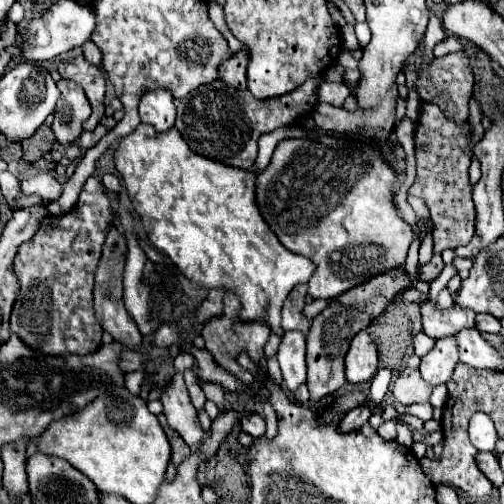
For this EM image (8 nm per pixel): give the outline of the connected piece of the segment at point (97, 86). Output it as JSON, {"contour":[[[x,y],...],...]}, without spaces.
{"contour":[[[79,55],[75,59],[59,63],[59,73],[63,75],[63,79],[75,81],[85,89],[85,95],[93,107],[93,113],[83,123],[83,131],[93,131],[99,125],[101,117],[105,115],[105,109],[103,109],[105,75],[103,75],[103,71],[99,67],[91,65],[83,55]]]}

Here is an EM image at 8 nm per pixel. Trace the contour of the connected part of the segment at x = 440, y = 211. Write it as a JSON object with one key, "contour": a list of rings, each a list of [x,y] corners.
{"contour":[[[421,103],[423,113],[419,113],[415,129],[415,157],[417,157],[417,177],[409,187],[409,195],[425,201],[433,219],[433,253],[443,249],[455,249],[467,245],[475,235],[475,203],[473,185],[469,181],[469,165],[473,159],[473,141],[469,121],[449,119],[435,103]]]}

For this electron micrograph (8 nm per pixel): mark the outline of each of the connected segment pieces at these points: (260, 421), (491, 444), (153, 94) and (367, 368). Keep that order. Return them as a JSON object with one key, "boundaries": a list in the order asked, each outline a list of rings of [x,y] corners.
{"boundaries":[[[[253,413],[253,415],[245,417],[245,419],[241,421],[241,429],[243,429],[245,433],[253,435],[253,437],[263,437],[263,435],[265,435],[265,419],[263,419],[263,415]]],[[[475,413],[475,417],[471,417],[469,437],[471,437],[471,443],[479,451],[495,453],[495,445],[497,445],[499,435],[497,435],[497,429],[495,429],[491,417],[487,417],[487,413]]],[[[155,89],[141,97],[139,117],[141,123],[153,125],[157,131],[171,129],[175,123],[175,103],[173,95],[167,89]]],[[[361,331],[353,337],[349,353],[345,357],[345,373],[349,383],[367,383],[375,377],[379,369],[377,347],[367,331]]]]}

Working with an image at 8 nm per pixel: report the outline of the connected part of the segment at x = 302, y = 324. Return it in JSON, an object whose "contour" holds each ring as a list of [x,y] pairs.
{"contour":[[[297,285],[285,305],[283,305],[283,329],[285,331],[301,331],[303,335],[309,333],[309,327],[311,327],[311,319],[303,315],[303,307],[305,307],[305,297],[307,297],[307,285]]]}

